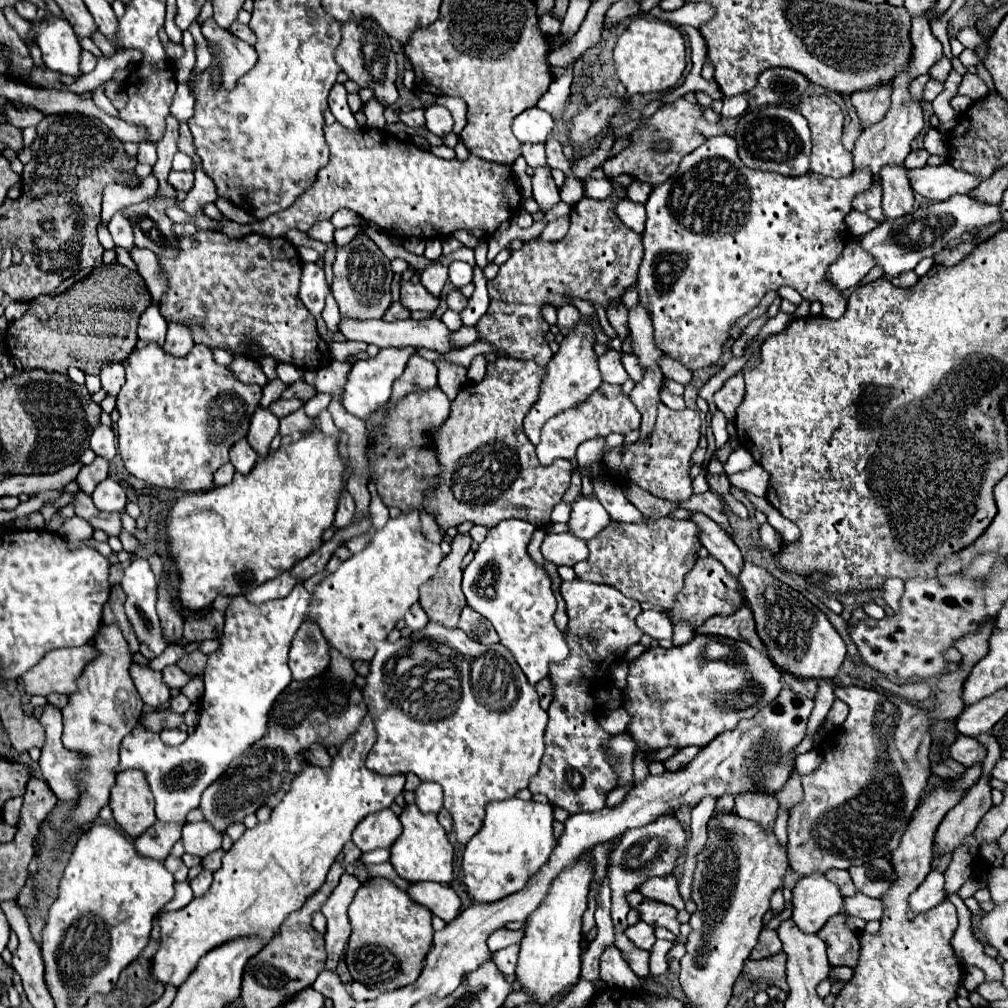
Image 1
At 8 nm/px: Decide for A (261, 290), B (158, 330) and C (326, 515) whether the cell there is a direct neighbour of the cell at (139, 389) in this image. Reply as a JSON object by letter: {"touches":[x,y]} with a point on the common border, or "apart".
{"A":{"touches":[204,345]},"B":{"touches":[150,343]},"C":{"touches":[198,491]}}

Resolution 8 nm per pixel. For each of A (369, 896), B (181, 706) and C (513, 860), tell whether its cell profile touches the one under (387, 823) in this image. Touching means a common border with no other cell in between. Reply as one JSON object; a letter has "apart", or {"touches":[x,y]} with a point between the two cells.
{"A":"apart","B":"apart","C":"apart"}

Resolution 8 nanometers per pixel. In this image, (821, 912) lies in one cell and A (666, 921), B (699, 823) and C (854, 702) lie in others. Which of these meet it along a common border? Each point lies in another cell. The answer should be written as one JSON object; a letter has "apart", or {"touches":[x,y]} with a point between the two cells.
{"A":"apart","B":"apart","C":{"touches":[811,873]}}

